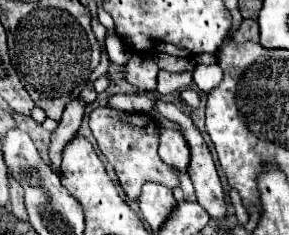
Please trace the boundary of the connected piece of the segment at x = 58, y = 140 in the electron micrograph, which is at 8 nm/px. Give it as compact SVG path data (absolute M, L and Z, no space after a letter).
M76 98L72 100L64 114L62 114L62 120L58 122L58 128L54 130L52 134L52 144L50 144L50 160L52 160L52 168L58 172L60 168L60 156L62 156L62 150L64 146L76 136L76 130L80 128L82 124L82 118L84 118L84 110L86 110L86 102Z

